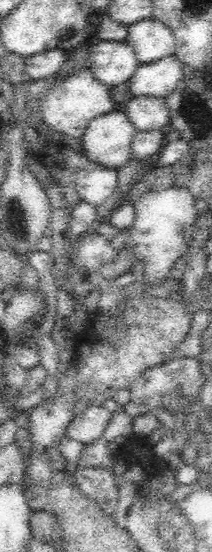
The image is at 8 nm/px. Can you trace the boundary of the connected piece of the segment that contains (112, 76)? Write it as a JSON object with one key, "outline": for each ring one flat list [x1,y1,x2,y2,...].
{"outline":[[102,41,90,45,87,54,88,70,103,85,118,86,128,82,139,65,131,46,126,41]]}

